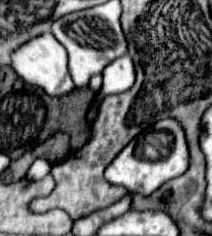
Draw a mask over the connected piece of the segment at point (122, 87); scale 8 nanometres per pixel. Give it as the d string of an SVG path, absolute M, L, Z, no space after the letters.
M126 54L126 56L120 56L118 60L110 62L104 72L104 84L102 84L102 94L108 96L108 94L122 94L126 90L130 90L134 86L134 62L132 58Z

